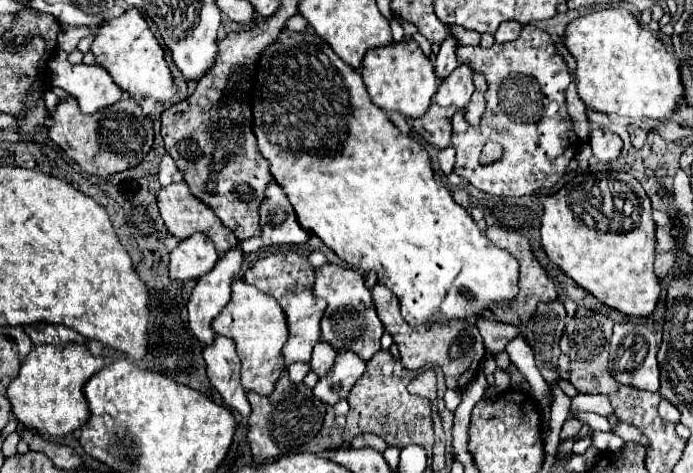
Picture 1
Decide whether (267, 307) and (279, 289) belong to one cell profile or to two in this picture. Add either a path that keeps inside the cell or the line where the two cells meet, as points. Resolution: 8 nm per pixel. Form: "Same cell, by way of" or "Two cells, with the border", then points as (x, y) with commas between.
Two cells, with the border (241, 278), (247, 284), (257, 287), (259, 290), (269, 294), (269, 296), (273, 296), (283, 309), (288, 326), (288, 338), (282, 349), (283, 360)

